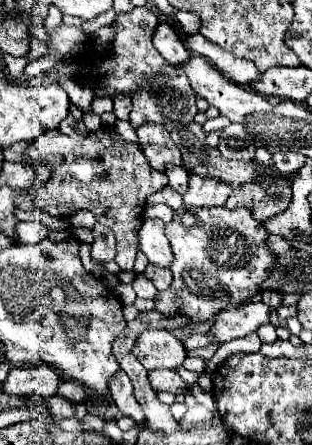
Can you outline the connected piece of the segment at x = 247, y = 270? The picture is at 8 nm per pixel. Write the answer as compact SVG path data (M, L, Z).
M176 209L172 223L166 225L166 237L174 253L170 267L174 279L168 291L154 297L156 309L168 317L180 311L192 321L210 321L216 313L238 307L254 297L268 267L274 265L274 255L264 247L266 235L262 221L252 219L248 209Z

